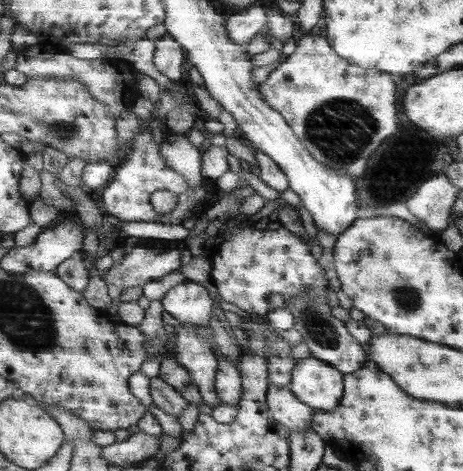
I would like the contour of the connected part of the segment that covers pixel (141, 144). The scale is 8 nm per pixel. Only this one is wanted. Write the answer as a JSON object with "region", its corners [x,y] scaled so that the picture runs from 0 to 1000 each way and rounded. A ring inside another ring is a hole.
{"region":[[[317,270],[309,282],[296,287],[283,301],[261,346],[251,355],[242,386],[225,401],[220,427],[229,435],[231,452],[259,469],[333,469],[361,478],[393,476],[415,452],[434,461],[447,444],[458,442],[469,429],[469,403],[464,386],[438,382],[436,391],[419,403],[400,372],[387,372],[378,359],[369,359],[350,333],[348,306],[335,304],[330,278]],[[359,401],[384,420],[382,437],[365,452],[343,454],[326,435],[326,414],[335,406]]]}

